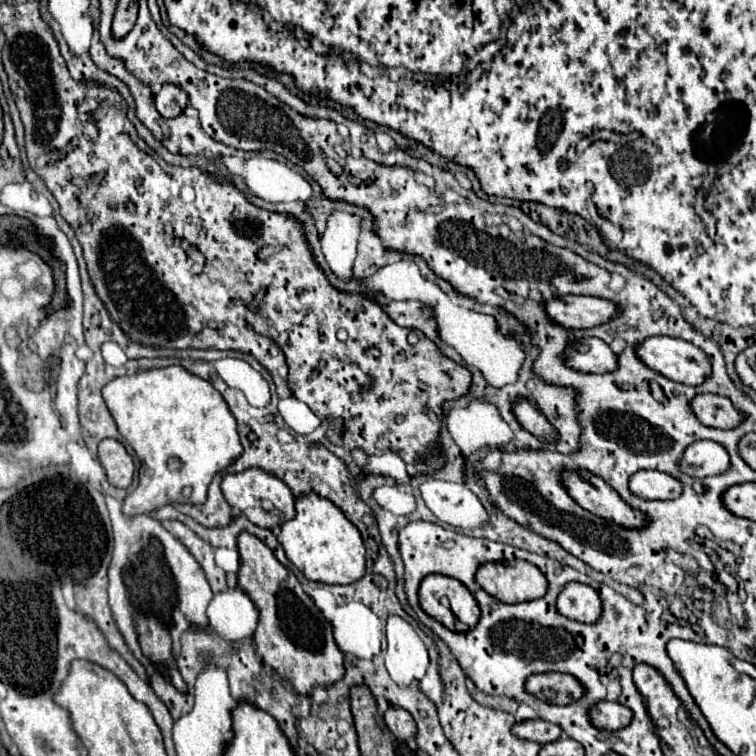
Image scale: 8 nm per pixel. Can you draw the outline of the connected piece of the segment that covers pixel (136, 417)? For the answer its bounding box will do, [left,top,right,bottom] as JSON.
[102,365,242,515]

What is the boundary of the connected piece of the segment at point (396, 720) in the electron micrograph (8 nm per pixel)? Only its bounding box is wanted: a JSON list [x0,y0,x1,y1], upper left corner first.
[384,707,416,743]

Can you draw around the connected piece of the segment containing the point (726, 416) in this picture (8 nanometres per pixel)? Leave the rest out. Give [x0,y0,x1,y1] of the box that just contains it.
[690,393,740,429]

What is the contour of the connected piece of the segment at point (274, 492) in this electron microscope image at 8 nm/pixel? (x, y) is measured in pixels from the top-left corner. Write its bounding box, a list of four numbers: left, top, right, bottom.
[220,471,296,529]

